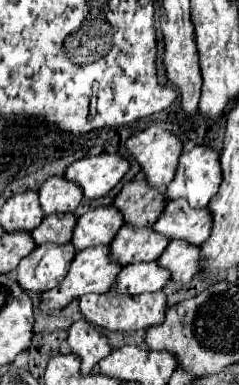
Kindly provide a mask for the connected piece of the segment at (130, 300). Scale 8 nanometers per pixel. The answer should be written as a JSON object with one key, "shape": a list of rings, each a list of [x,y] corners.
{"shape":[[[110,290],[108,294],[86,294],[80,298],[80,312],[88,322],[98,328],[106,330],[120,330],[120,332],[136,332],[154,324],[162,324],[166,312],[166,294],[164,292],[150,292],[150,294],[118,294]]]}

